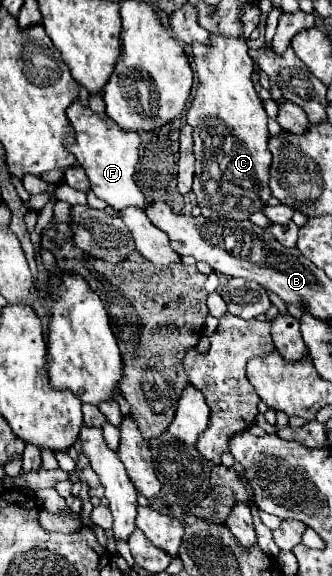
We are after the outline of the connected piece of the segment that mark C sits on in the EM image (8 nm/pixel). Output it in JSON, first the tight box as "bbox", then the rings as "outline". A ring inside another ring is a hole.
{"bbox":[186,36,272,220],"outline":[[[210,36],[210,44],[194,44],[192,54],[200,84],[186,110],[186,122],[194,128],[194,194],[198,206],[212,220],[248,220],[254,212],[266,208],[272,196],[268,186],[272,164],[272,152],[268,150],[268,114],[250,80],[254,60],[242,36],[238,40]],[[204,170],[220,170],[220,174],[204,182]]]}

